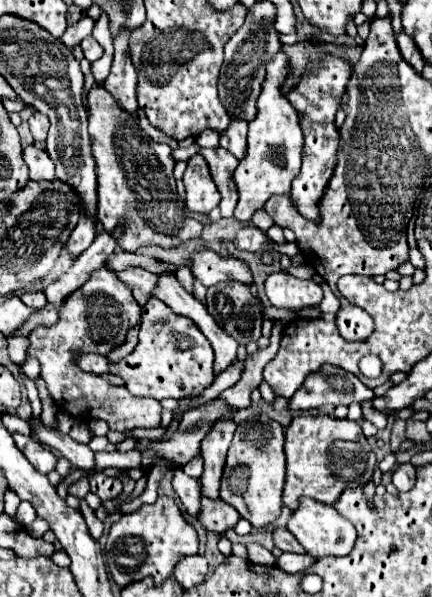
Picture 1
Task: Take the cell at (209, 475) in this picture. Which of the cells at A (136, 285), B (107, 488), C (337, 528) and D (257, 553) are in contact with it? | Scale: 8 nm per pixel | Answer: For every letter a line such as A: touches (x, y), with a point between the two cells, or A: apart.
A: apart
B: apart
C: apart
D: apart

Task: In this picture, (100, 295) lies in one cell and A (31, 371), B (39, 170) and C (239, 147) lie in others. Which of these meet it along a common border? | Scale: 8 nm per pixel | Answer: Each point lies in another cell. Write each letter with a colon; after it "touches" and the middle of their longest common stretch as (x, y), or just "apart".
A: touches (38, 363)
B: apart
C: apart

